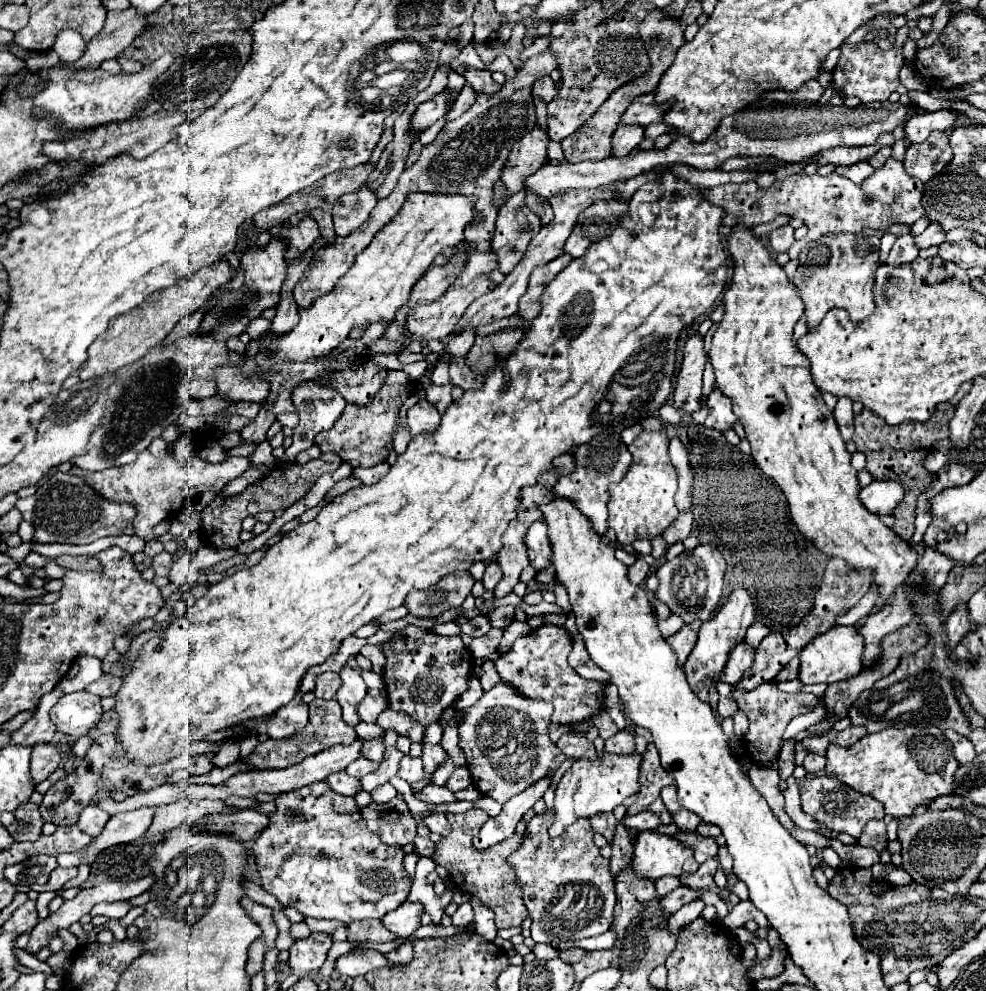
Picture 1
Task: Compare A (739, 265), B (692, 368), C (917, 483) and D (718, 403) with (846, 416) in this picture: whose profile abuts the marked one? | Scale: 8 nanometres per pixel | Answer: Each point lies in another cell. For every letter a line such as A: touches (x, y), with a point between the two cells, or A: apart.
A: touches (838, 427)
B: apart
C: touches (853, 427)
D: apart

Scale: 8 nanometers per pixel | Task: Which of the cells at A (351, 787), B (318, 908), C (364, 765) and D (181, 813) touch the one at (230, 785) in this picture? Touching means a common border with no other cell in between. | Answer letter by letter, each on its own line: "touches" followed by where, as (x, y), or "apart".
A: touches (333, 773)
B: touches (301, 787)
C: touches (351, 763)
D: touches (205, 798)

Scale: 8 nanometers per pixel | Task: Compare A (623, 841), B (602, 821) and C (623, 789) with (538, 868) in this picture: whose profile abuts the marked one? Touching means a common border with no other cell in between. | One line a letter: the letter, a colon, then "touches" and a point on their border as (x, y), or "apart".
A: touches (610, 870)
B: touches (590, 826)
C: touches (565, 829)

